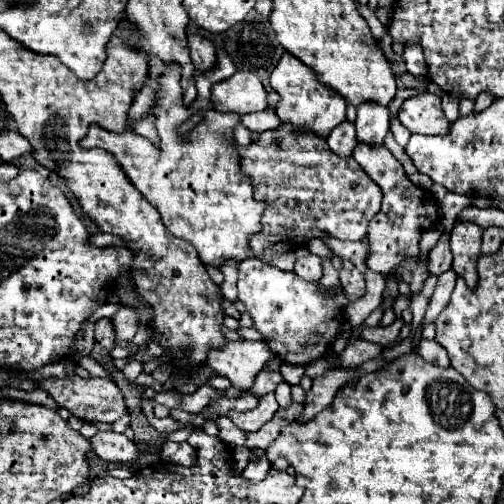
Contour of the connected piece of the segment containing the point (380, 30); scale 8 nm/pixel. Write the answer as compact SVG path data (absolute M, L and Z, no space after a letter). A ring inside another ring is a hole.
M355 1L355 3L357 4L357 8L359 8L359 13L361 16L367 20L372 36L377 39L377 41L380 41L385 33L385 27L376 17L375 12L367 5L359 4L358 1Z

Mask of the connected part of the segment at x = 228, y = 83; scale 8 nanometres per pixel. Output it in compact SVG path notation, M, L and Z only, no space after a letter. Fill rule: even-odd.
M235 72L231 78L217 82L211 90L213 106L223 112L261 112L267 104L267 90L253 72Z

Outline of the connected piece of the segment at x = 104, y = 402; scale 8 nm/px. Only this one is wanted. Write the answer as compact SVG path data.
M73 374L73 376L65 376L65 378L49 378L41 384L41 388L47 390L61 408L67 408L73 416L79 416L81 420L87 420L87 422L115 422L127 414L125 396L123 396L121 388L111 380L103 380L103 378L85 380L85 378L79 378L77 374Z

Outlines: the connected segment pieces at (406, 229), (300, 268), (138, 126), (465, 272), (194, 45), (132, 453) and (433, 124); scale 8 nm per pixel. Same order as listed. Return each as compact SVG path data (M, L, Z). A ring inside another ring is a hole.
M359 142L353 150L353 158L359 162L359 166L369 174L369 178L381 188L383 192L383 204L379 214L371 220L367 238L371 242L371 254L367 264L373 270L379 270L387 274L391 268L399 268L397 278L403 278L409 286L411 292L417 294L421 290L423 280L429 276L427 274L427 264L419 264L415 258L419 254L419 236L423 230L429 230L437 224L439 212L437 212L437 202L435 198L421 188L417 188L405 174L401 162L385 148L385 146L373 146L373 144L363 144Z
M315 254L301 256L295 262L295 274L301 276L303 280L319 280L323 276L323 272L321 272L321 258L315 256Z
M151 114L151 116L145 116L145 118L141 118L141 120L137 120L135 126L133 126L133 130L135 130L137 134L149 138L149 140L155 142L155 144L159 142L159 136L157 136L157 130L155 130L155 116L153 116L153 114Z
M457 222L451 230L453 270L473 288L477 284L477 258L481 256L483 228L475 222Z
M189 34L187 36L187 48L191 52L191 60L195 64L195 70L209 70L215 64L215 44L201 36L201 34Z
M97 432L91 438L93 452L107 462L137 462L137 448L135 444L125 436L117 432Z
M431 92L407 98L399 108L399 120L409 132L431 134L431 136L445 134L451 124L441 110L439 96Z

